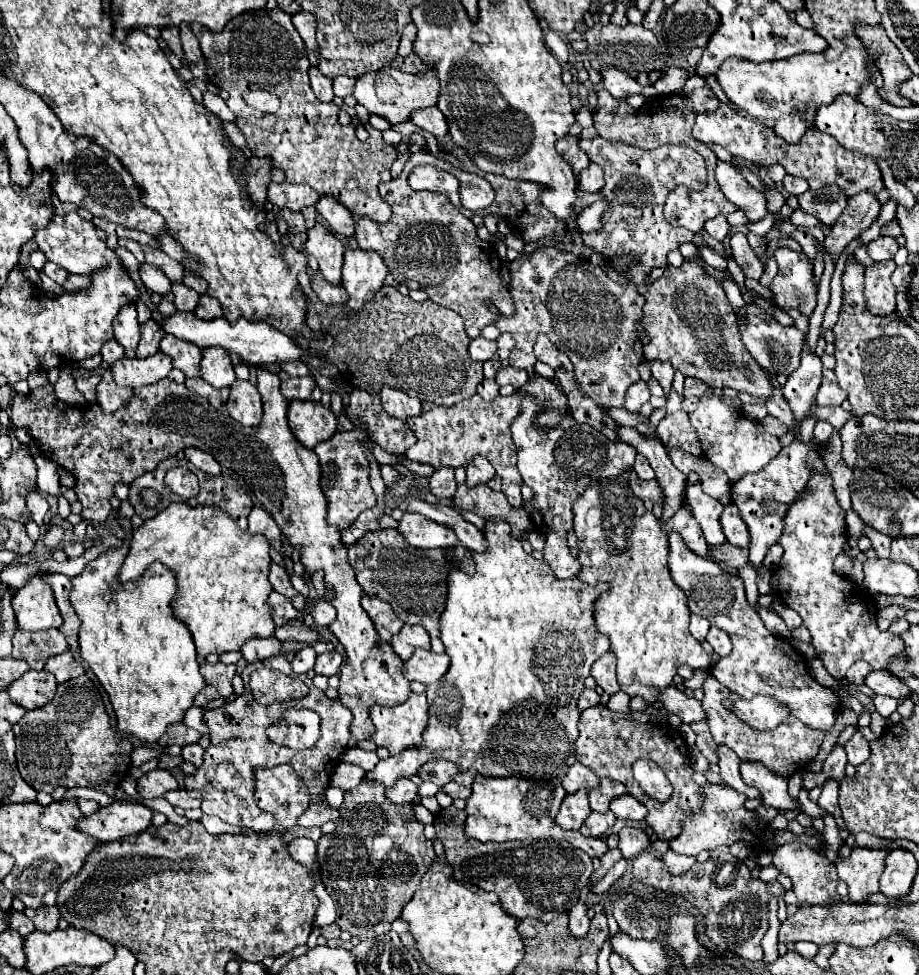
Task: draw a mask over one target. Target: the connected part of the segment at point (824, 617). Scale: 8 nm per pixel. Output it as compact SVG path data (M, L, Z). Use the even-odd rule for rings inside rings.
M813 475L807 491L787 511L785 531L779 539L785 553L775 577L779 581L777 595L799 613L811 633L811 645L835 679L843 679L847 669L859 659L867 661L871 669L887 669L895 657L903 655L901 637L877 627L873 597L863 587L851 587L851 581L835 573L833 561L843 553L845 541L845 511L835 499L833 481L829 475Z

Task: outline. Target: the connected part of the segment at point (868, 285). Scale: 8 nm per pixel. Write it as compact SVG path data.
M883 261L865 267L863 295L867 299L867 309L873 315L887 315L895 311L895 287L889 279L893 271L895 271L893 261Z

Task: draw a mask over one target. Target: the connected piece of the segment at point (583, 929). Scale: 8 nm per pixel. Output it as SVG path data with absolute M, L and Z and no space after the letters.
M577 901L569 911L569 933L573 937L585 937L589 931L589 917L587 917L587 905Z

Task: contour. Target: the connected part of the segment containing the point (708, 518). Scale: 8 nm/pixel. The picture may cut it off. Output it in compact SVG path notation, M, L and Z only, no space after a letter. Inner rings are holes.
M699 483L695 485L687 485L687 493L685 493L685 503L693 509L695 519L699 521L705 541L709 547L717 547L721 543L725 543L725 535L721 531L721 523L719 523L719 515L723 511L723 505L709 497Z

